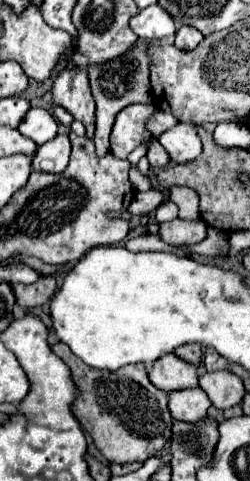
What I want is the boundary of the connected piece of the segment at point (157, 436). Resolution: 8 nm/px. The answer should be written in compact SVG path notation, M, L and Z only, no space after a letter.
M56 343L52 351L70 367L72 379L80 389L74 401L74 413L90 437L94 435L94 445L108 463L144 463L170 441L172 417L168 411L168 395L148 381L142 363L126 365L116 371L102 371L84 365L66 343Z

